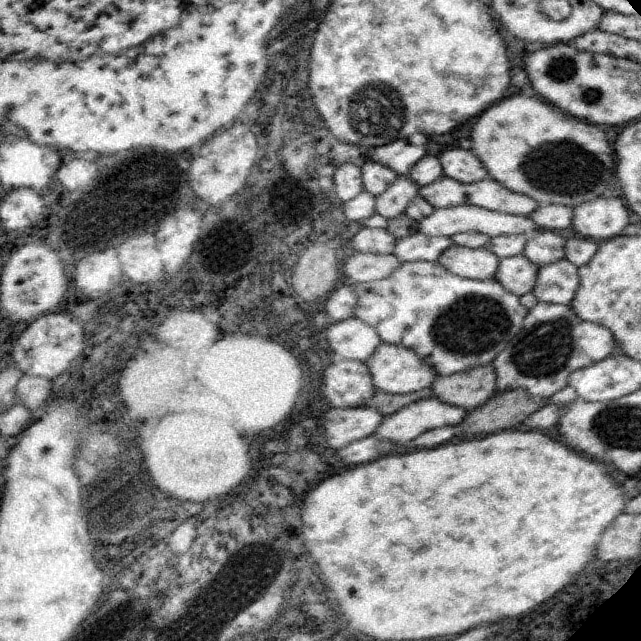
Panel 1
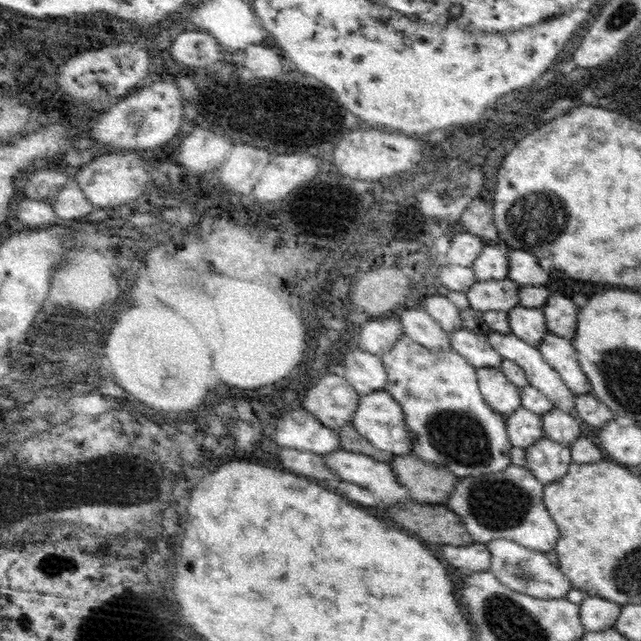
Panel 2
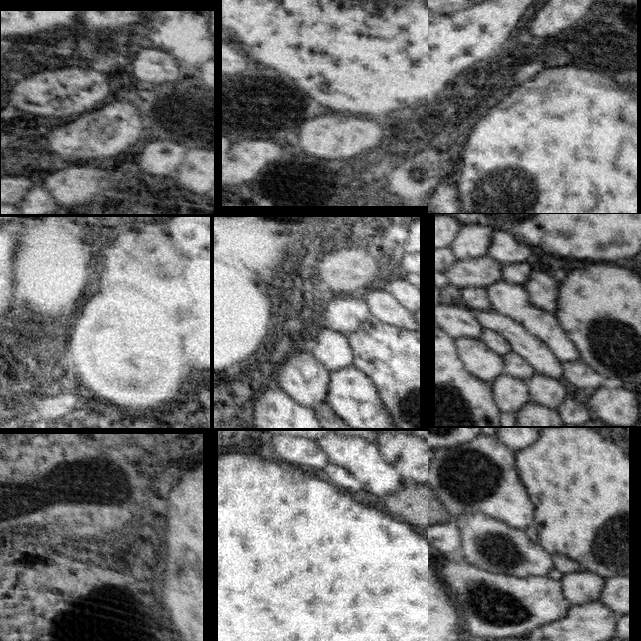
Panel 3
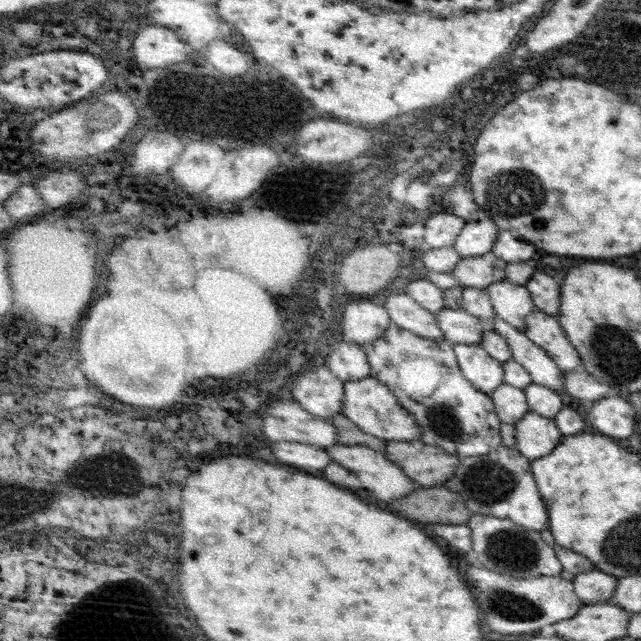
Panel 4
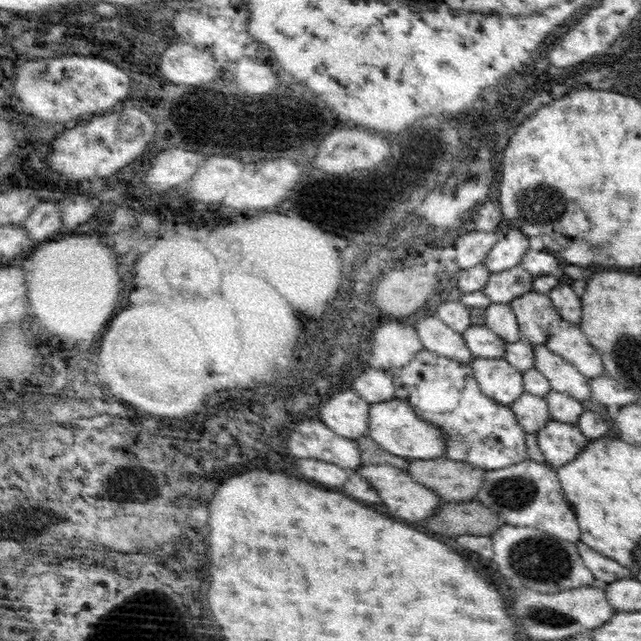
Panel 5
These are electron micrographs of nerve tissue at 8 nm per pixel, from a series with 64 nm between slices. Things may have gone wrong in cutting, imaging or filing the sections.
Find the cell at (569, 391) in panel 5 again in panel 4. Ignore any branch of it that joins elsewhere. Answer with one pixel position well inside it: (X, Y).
(543, 371)

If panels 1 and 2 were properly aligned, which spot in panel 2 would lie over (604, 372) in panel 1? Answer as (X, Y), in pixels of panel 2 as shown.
(526, 562)

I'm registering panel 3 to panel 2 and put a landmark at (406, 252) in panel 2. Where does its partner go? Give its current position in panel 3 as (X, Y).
(362, 237)

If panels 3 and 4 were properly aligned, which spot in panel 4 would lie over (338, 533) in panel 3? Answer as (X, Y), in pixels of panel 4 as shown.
(335, 524)

